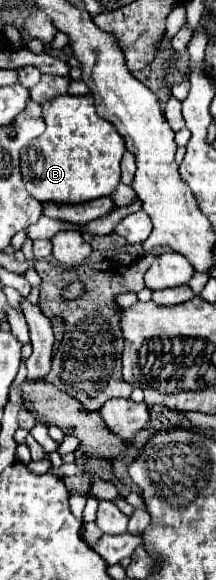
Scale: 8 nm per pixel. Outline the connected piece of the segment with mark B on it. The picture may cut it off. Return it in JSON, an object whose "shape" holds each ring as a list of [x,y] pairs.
{"shape":[[[56,96],[42,104],[46,132],[20,152],[24,186],[42,204],[82,204],[110,196],[120,184],[120,160],[126,152],[122,136],[96,114],[92,96]]]}

